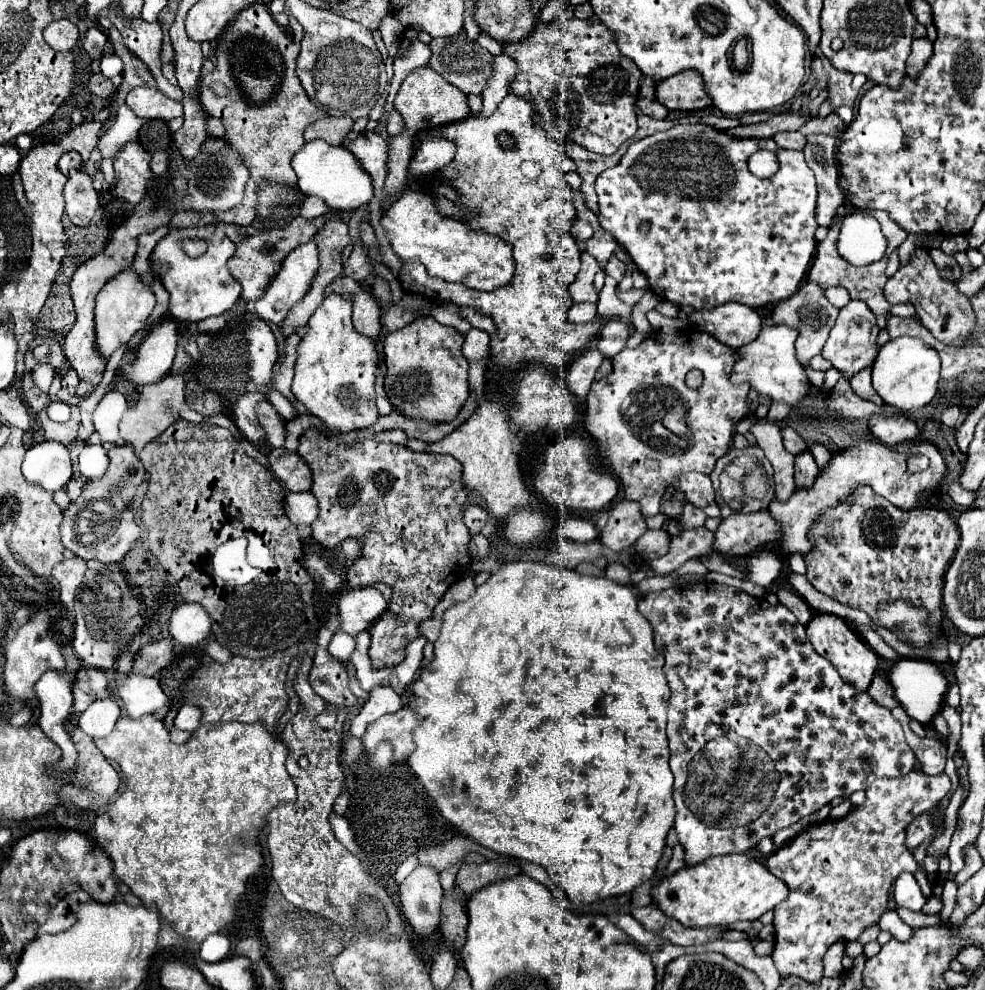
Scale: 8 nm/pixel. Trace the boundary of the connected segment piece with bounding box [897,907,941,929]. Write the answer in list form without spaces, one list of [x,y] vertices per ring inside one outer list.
[[[897,909],[897,913],[899,913],[899,917],[909,925],[909,927],[927,927],[927,925],[935,925],[935,923],[939,923],[941,921],[941,915],[937,913],[937,915],[925,915],[925,913],[915,913],[915,911],[909,911],[909,909]]]

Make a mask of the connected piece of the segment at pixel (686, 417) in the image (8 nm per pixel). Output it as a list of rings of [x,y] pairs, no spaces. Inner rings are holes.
[[[685,329],[675,335],[651,333],[639,347],[625,349],[613,357],[613,373],[593,381],[585,407],[585,429],[597,445],[599,463],[607,473],[613,473],[621,483],[625,497],[637,501],[645,517],[659,513],[663,493],[673,485],[673,479],[687,471],[699,471],[709,475],[723,453],[731,449],[735,425],[747,415],[749,385],[731,385],[729,377],[739,355],[715,341],[709,333],[699,329]],[[691,369],[699,369],[705,375],[701,389],[689,389],[685,375]]]

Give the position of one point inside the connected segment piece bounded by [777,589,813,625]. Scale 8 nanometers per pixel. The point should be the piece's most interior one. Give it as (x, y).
(790, 599)

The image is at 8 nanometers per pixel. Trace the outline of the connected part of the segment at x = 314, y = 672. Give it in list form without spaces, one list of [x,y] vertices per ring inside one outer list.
[[[339,615],[329,617],[327,623],[323,625],[323,629],[319,631],[315,661],[313,661],[313,667],[309,673],[309,683],[311,683],[313,691],[319,697],[323,697],[327,703],[345,707],[345,709],[353,709],[359,705],[359,699],[349,689],[347,671],[343,669],[341,661],[331,657],[327,651],[327,645],[337,631],[339,631]]]

